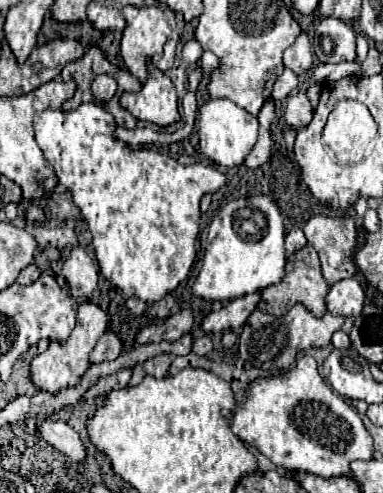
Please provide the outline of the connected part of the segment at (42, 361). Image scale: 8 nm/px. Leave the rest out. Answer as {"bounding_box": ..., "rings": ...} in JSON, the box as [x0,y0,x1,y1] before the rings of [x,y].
{"bounding_box":[30,299,108,393],"rings":[[[88,299],[82,301],[78,305],[76,327],[72,329],[70,337],[66,341],[52,341],[44,353],[40,353],[38,357],[32,359],[30,371],[32,371],[32,381],[38,385],[38,389],[56,393],[58,389],[62,389],[66,385],[76,385],[80,381],[80,377],[86,373],[86,369],[90,367],[90,361],[88,361],[90,351],[94,349],[94,345],[98,343],[98,339],[102,337],[106,327],[108,327],[108,315],[98,305],[92,305]]]}

